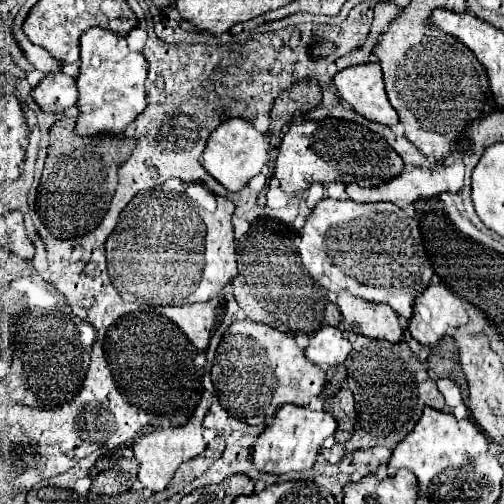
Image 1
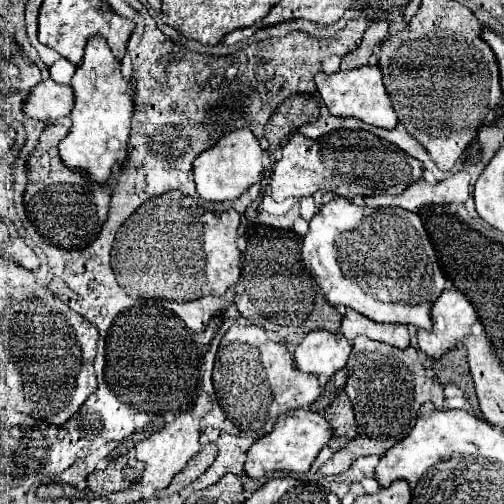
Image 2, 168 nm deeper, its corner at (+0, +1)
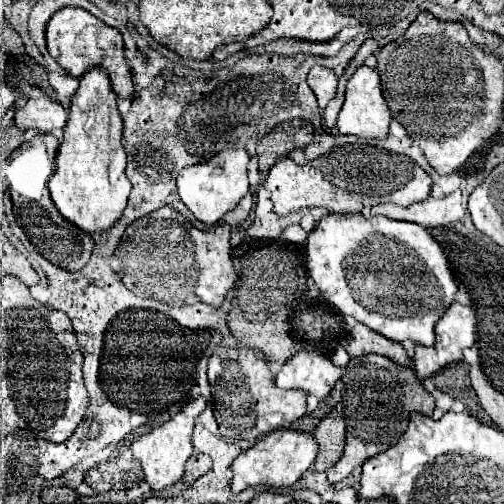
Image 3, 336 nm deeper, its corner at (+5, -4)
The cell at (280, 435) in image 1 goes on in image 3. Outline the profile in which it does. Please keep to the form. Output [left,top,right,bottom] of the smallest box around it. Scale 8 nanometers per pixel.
[231,428,317,494]

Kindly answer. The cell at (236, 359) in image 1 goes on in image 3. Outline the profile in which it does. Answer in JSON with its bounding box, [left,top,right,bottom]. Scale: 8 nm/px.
[207,346,307,442]

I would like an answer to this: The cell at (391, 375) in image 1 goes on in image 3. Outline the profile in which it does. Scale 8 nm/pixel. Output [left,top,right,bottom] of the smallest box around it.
[341,354,435,460]

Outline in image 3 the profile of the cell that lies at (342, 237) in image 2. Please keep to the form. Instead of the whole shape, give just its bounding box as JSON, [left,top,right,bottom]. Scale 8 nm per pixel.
[307,214,463,346]

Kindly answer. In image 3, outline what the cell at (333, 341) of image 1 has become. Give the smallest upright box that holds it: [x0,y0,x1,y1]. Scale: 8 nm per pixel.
[277,348,341,400]

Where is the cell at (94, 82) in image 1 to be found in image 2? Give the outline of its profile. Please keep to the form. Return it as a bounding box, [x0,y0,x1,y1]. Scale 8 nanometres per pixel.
[60,35,134,183]

